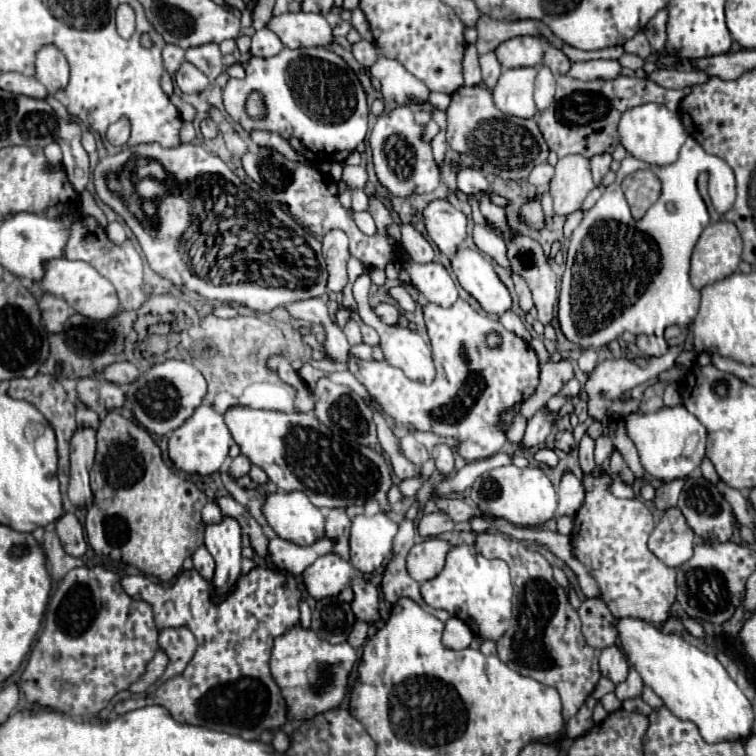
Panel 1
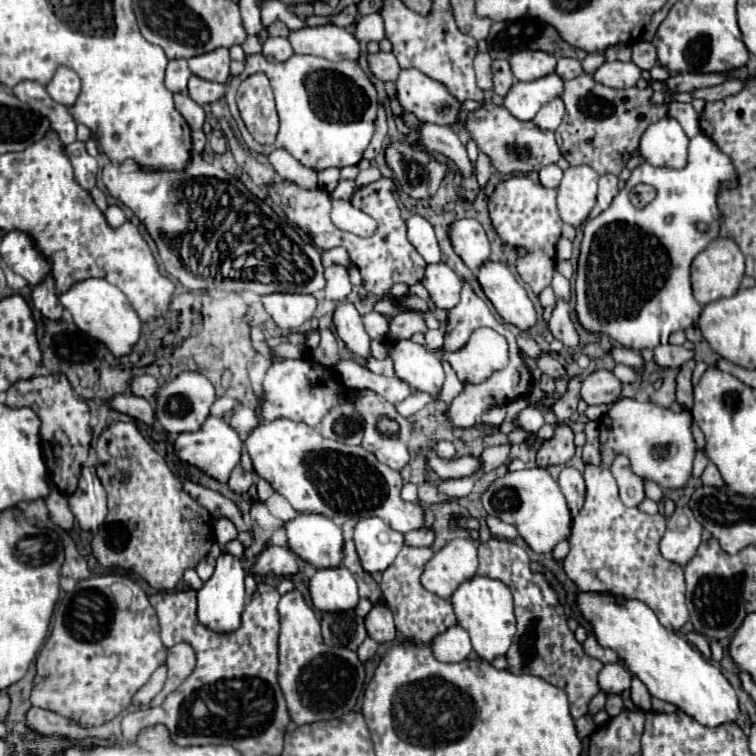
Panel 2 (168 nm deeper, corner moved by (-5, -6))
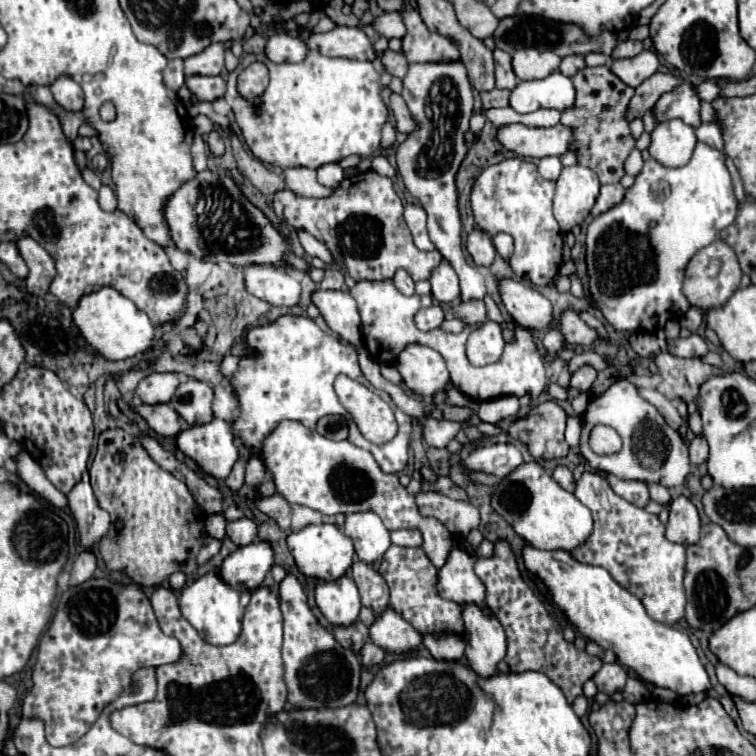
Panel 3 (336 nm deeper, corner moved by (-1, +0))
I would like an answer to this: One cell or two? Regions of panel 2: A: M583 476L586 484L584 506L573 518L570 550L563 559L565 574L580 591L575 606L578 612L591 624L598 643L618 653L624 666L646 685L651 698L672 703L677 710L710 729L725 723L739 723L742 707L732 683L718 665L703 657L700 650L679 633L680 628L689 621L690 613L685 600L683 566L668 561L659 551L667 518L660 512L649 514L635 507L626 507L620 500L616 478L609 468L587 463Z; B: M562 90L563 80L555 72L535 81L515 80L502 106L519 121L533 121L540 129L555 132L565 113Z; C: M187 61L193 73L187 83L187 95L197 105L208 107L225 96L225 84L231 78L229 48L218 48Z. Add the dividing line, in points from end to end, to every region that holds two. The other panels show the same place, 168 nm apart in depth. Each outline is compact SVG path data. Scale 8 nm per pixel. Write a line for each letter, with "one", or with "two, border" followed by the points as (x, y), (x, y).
A: two, border (580, 592), (604, 592), (621, 598), (640, 600), (653, 612), (662, 625), (678, 633)
B: two, border (560, 96), (554, 96), (549, 99), (537, 111), (533, 120)
C: two, border (193, 75), (196, 74), (207, 80), (224, 84)

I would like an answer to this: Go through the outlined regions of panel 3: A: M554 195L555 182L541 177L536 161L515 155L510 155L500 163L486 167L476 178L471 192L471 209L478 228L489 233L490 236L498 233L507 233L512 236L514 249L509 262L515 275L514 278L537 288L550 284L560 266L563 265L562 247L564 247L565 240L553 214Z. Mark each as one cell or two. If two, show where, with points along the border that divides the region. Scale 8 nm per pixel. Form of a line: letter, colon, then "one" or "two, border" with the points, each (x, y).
A: one

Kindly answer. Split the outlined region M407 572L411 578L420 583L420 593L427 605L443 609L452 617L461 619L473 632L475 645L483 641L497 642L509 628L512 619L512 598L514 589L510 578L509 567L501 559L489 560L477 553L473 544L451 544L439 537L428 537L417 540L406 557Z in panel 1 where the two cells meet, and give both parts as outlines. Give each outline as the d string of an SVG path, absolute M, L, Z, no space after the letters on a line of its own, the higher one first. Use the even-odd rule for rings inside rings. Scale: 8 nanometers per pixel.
M439 537L417 540L406 557L407 572L419 583L430 581L444 569L447 555L454 544Z
M464 543L454 544L443 571L437 577L420 583L420 593L425 603L443 609L466 623L473 632L475 645L486 640L497 642L506 633L512 619L513 592L507 563L501 559L486 559L477 553L473 544Z

